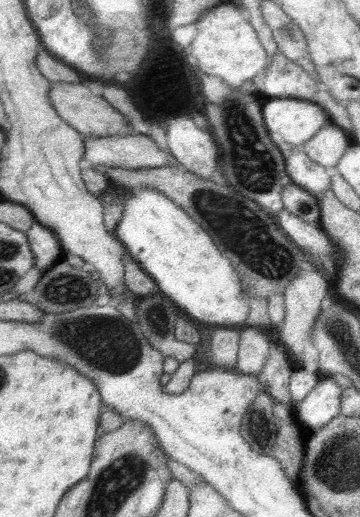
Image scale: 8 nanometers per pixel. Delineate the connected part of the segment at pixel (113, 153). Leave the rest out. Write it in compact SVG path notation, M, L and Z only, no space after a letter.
M84 137L84 165L88 167L158 169L164 167L170 159L172 155L158 149L150 137Z

